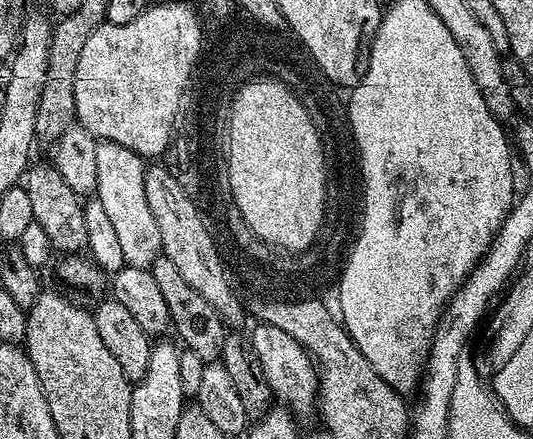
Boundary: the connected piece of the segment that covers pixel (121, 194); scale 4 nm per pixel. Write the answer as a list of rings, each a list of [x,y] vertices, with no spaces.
[[[99,143],[95,154],[97,161],[97,185],[94,194],[101,201],[105,213],[113,224],[121,249],[125,253],[125,264],[129,267],[150,269],[163,255],[161,229],[147,196],[147,167],[144,156],[125,149],[125,145]]]

